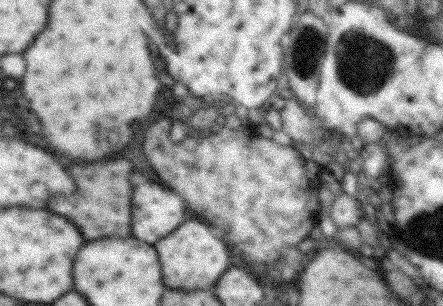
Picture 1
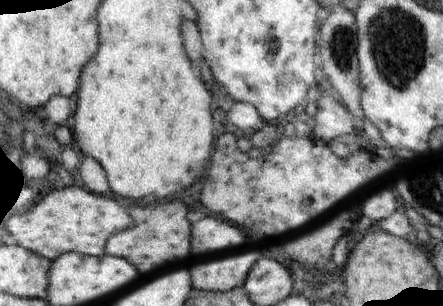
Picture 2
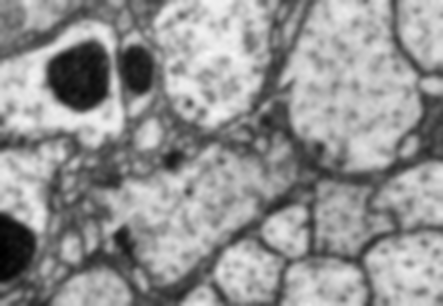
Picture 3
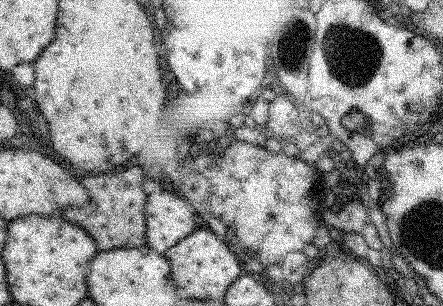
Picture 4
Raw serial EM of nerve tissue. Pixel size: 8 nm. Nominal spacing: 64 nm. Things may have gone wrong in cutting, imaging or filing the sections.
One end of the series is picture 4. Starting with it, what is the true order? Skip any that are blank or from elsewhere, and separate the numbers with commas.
4, 1, 3, 2

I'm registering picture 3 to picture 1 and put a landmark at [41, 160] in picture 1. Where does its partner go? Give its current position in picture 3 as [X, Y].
[400, 182]

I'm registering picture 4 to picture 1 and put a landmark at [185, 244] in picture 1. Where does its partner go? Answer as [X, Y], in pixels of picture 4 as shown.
[195, 253]

